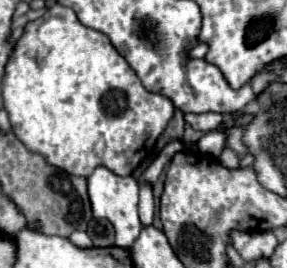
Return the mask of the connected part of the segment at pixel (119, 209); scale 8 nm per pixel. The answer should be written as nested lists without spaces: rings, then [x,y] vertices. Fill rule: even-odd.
[[[96,167],[88,177],[88,195],[94,219],[108,219],[116,229],[116,247],[128,249],[140,235],[142,225],[138,219],[138,183],[134,177],[118,177],[106,167]]]

